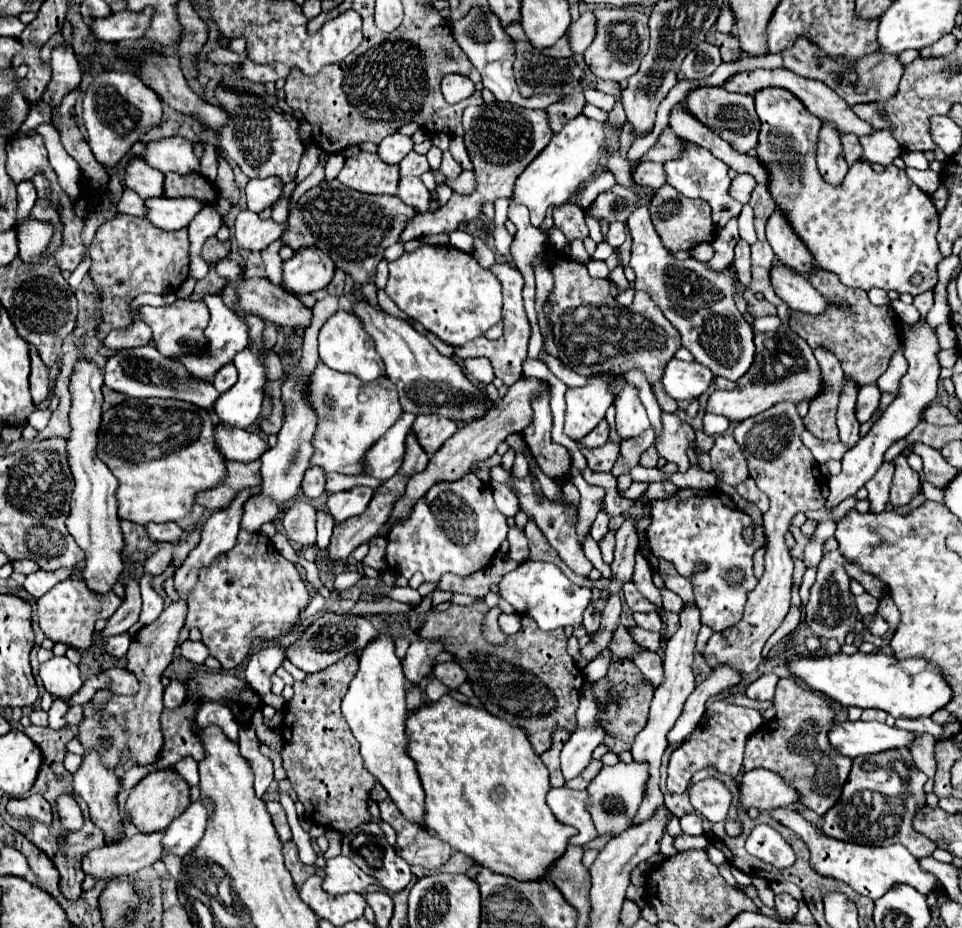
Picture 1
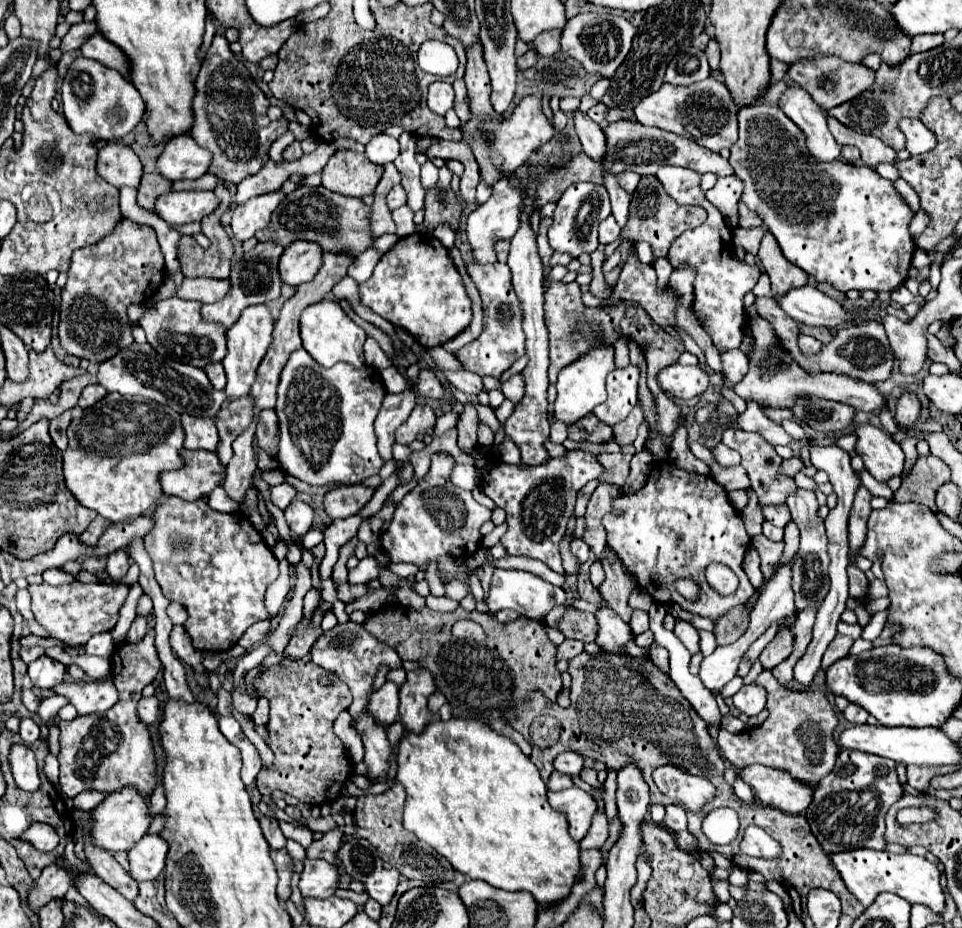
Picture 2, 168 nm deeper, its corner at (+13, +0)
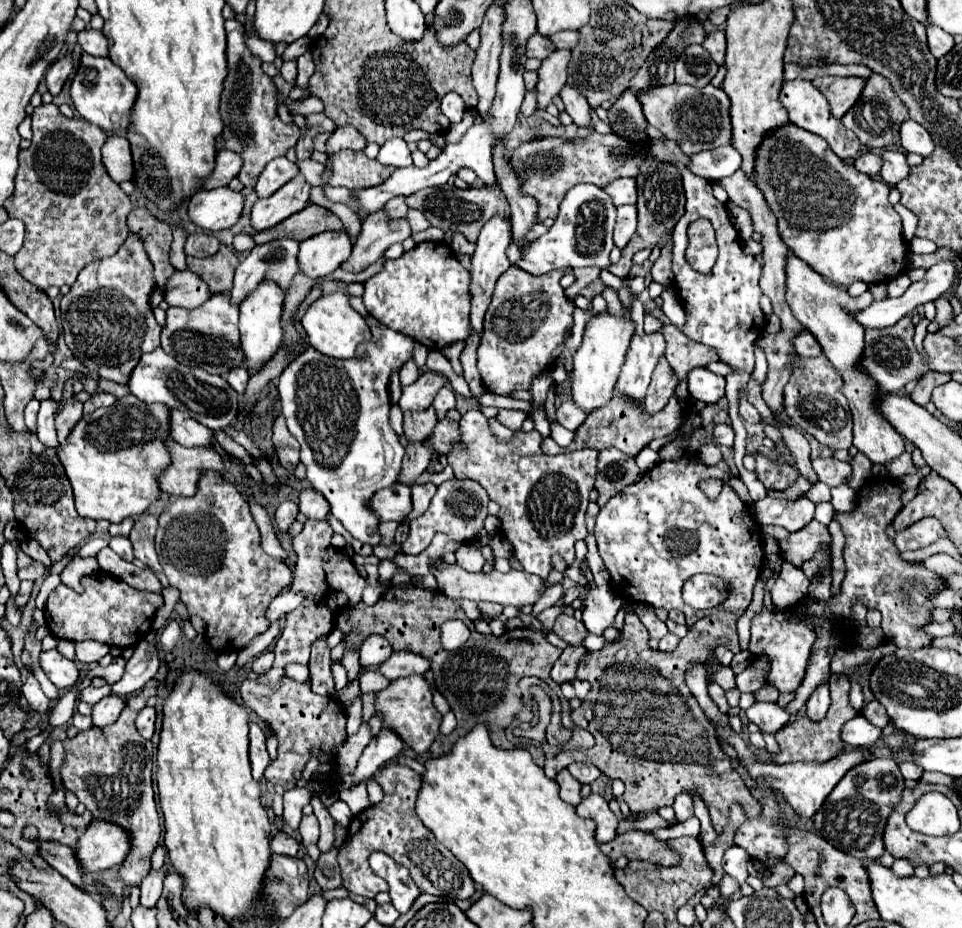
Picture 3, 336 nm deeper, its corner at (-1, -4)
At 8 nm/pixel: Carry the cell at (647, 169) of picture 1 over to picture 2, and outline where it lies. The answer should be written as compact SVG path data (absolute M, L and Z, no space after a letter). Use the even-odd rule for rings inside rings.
M622 171L622 173L618 173L618 185L620 185L624 191L630 191L630 193L632 193L638 183L640 183L640 175L636 175L636 173L632 173L632 171Z

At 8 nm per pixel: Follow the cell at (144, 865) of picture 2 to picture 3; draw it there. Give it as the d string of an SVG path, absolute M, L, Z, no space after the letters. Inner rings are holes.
M166 865L162 869L150 869L148 875L142 881L142 893L140 893L140 903L146 903L146 907L156 905L160 893L162 893L162 883L168 875Z

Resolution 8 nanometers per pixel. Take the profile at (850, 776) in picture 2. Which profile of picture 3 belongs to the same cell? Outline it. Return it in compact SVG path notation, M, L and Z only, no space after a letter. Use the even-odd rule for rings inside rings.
M872 757L852 767L840 779L840 783L828 795L820 811L814 815L814 827L828 843L844 851L846 855L852 855L860 861L880 859L886 853L882 829L886 827L886 821L896 809L896 805L902 801L902 793L904 777L898 763L894 759Z

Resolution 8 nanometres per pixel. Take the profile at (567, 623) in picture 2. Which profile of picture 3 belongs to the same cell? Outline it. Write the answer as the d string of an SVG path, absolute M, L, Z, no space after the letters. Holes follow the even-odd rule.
M560 615L554 625L554 633L568 645L582 645L582 641L588 635L588 629L574 615Z

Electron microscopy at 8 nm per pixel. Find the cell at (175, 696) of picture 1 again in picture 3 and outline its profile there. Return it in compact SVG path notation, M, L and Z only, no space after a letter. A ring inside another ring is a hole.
M144 707L136 719L136 727L140 731L140 735L144 735L146 739L152 739L154 735L154 725L156 725L156 709L154 707Z

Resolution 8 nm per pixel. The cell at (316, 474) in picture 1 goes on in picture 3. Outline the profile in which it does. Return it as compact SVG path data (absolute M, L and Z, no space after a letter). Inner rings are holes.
M282 501L280 507L276 509L276 527L280 531L288 531L288 527L296 521L296 515L298 515L298 503L294 501Z

